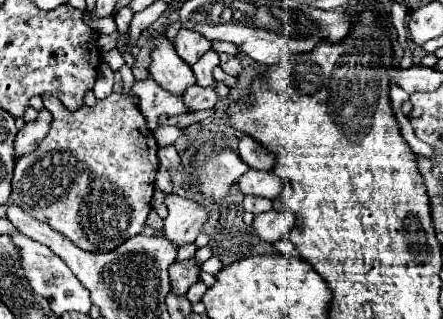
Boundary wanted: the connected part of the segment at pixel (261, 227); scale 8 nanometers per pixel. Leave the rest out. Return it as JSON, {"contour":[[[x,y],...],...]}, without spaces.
{"contour":[[[267,211],[267,213],[259,213],[253,221],[253,229],[259,235],[259,239],[267,241],[267,243],[275,243],[279,239],[283,239],[289,229],[295,223],[295,215],[291,215],[291,211]]]}

